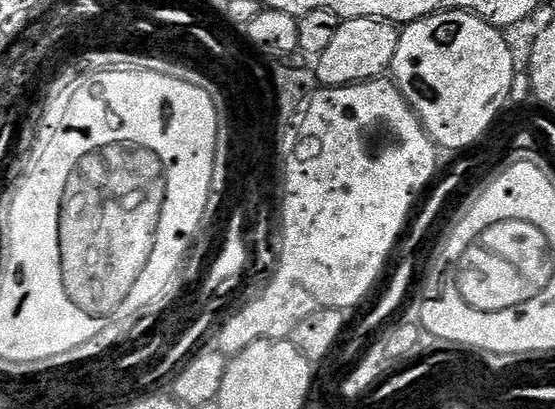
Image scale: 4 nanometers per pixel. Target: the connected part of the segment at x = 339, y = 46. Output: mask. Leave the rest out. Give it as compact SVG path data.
M345 19L338 25L338 33L334 33L334 38L330 41L330 46L324 50L321 55L315 56L314 70L316 73L316 82L320 87L345 87L351 83L365 83L368 79L381 78L391 68L394 61L394 49L398 49L398 41L400 40L400 31L397 24L388 23L385 19Z

